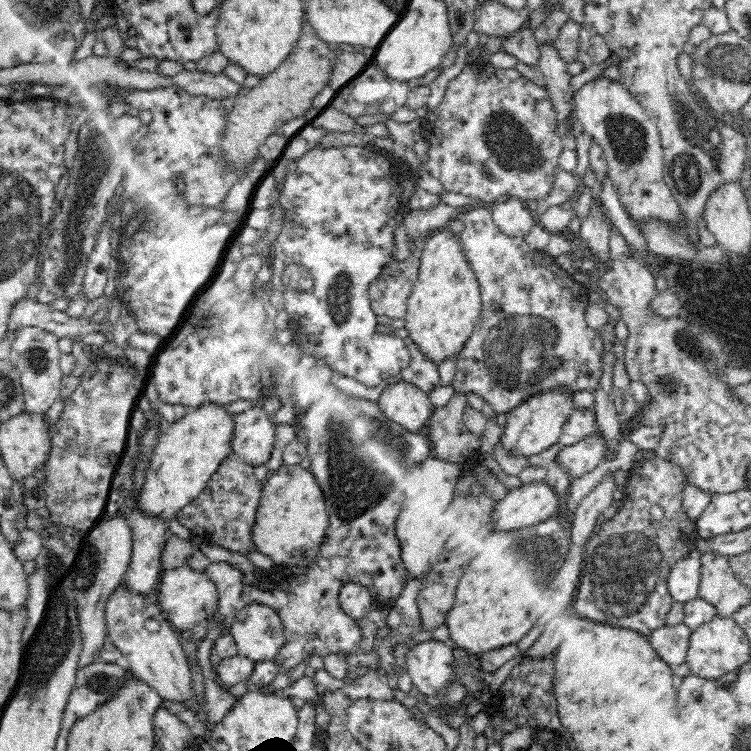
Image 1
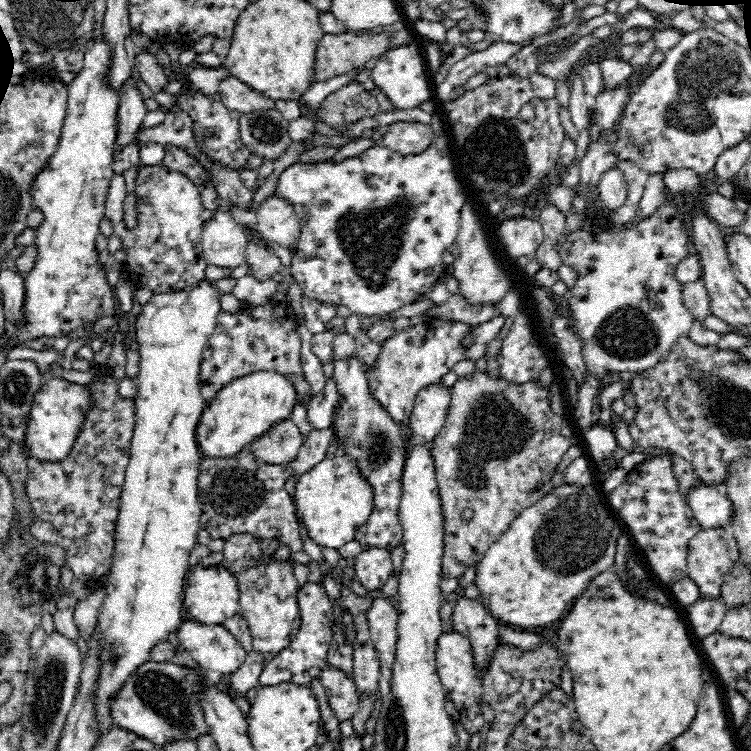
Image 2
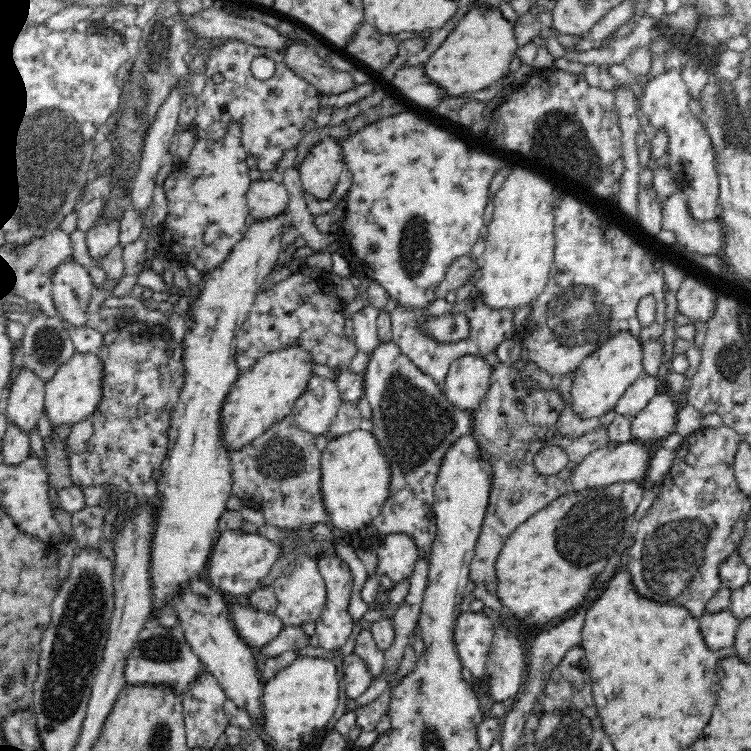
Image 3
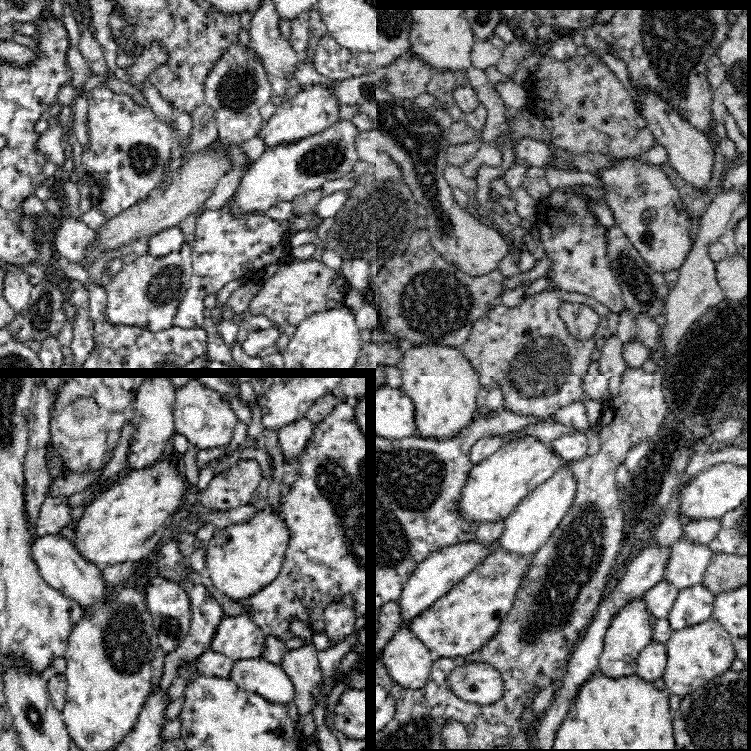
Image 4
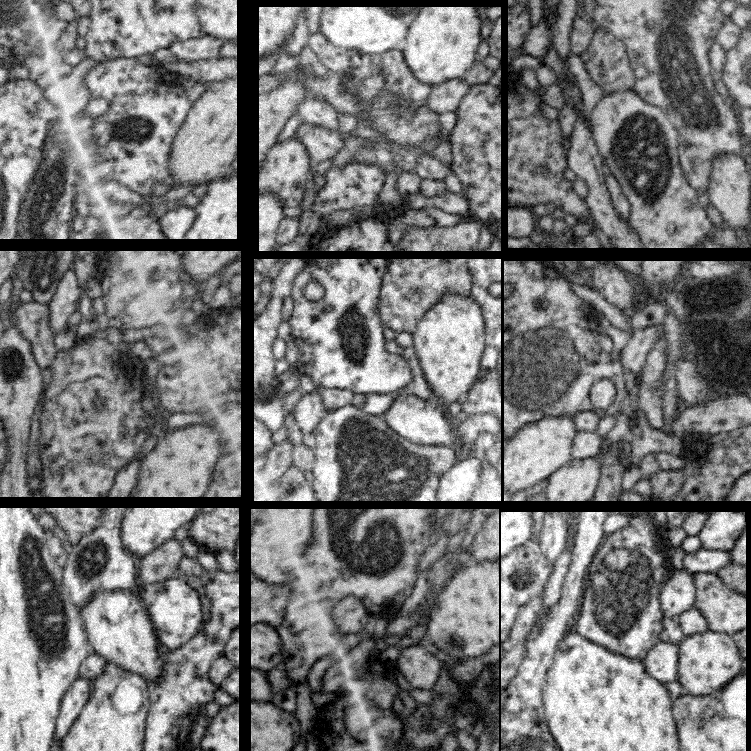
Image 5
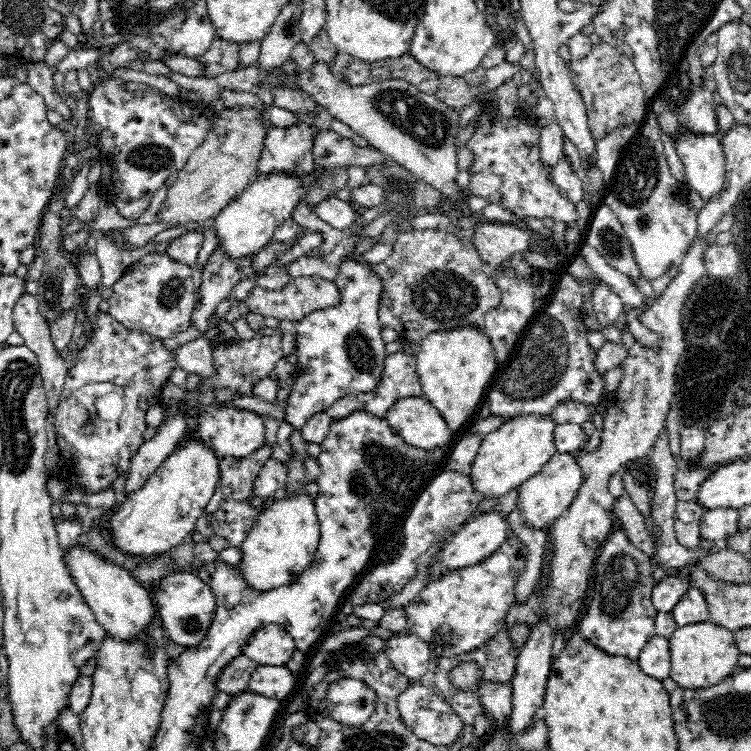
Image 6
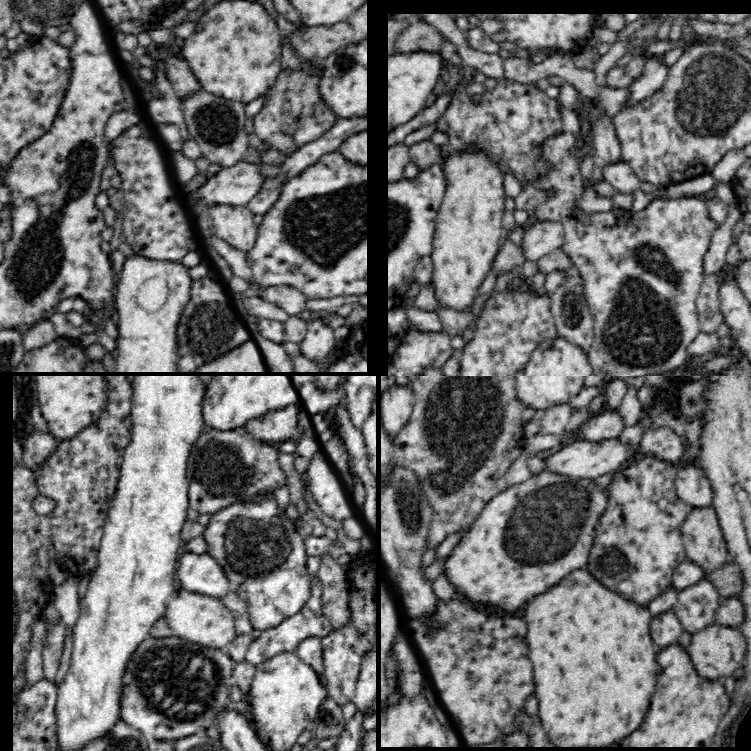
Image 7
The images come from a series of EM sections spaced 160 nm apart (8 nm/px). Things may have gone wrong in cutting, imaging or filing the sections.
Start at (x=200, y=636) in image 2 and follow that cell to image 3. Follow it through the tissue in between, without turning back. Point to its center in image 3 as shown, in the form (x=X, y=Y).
(x=258, y=629)

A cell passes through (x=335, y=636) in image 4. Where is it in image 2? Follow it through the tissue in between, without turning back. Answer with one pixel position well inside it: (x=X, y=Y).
(x=374, y=566)

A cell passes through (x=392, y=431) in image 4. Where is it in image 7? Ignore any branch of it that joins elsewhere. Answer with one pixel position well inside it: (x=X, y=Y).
(x=398, y=403)

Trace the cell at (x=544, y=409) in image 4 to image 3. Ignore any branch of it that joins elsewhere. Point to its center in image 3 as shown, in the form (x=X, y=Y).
(x=597, y=278)

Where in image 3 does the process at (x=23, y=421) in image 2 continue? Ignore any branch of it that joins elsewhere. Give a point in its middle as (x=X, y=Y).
(x=48, y=346)

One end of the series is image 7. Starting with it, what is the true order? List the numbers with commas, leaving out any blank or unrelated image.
7, 2, 3, 1, 5, 6, 4

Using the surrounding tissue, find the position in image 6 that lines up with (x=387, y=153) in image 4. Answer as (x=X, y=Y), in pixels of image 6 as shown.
(x=399, y=147)

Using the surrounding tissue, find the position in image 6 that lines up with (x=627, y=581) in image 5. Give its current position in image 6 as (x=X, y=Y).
(x=627, y=570)

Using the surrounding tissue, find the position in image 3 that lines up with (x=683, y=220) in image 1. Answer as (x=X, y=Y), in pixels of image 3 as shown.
(x=730, y=238)

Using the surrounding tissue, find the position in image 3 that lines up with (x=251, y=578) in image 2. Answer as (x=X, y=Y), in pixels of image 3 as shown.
(x=284, y=545)

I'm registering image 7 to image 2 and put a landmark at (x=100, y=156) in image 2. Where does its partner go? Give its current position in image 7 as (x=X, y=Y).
(x=91, y=128)

